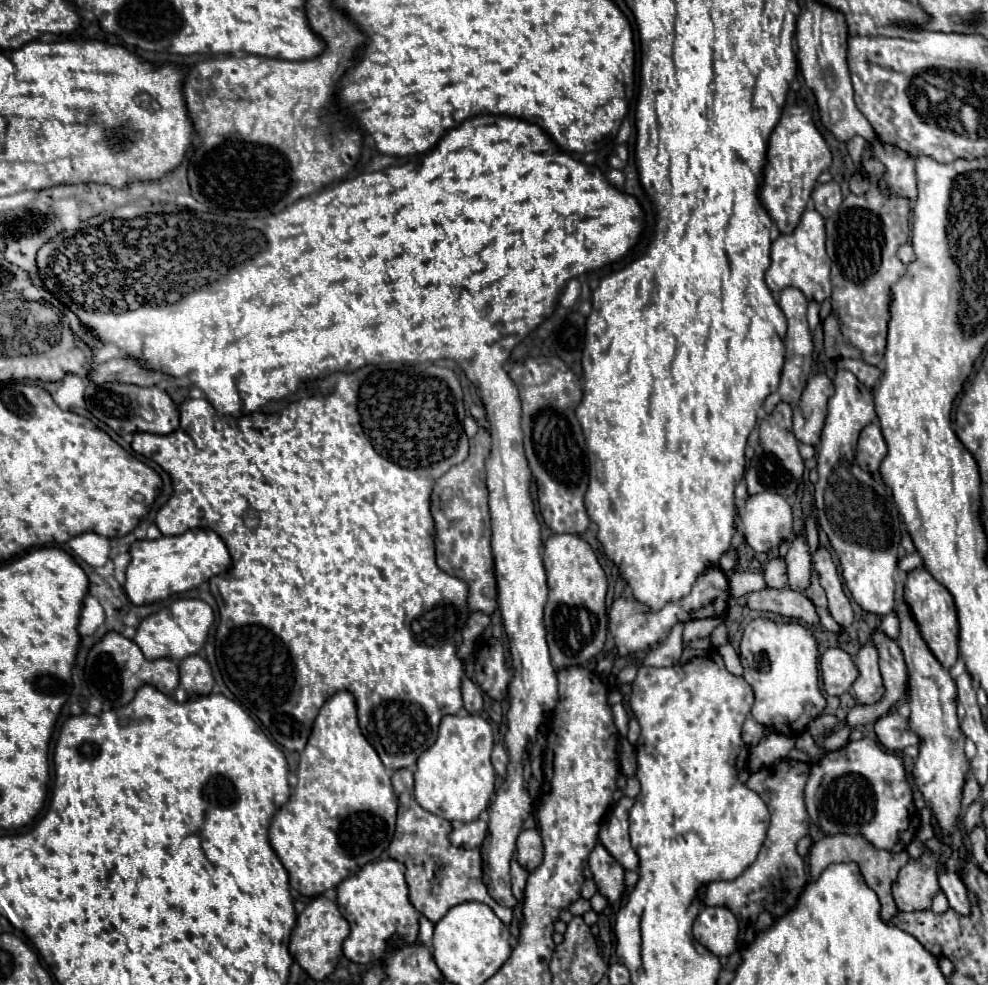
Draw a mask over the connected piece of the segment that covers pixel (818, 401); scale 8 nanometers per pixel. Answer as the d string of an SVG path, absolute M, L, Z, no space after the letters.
M825 374L809 378L799 406L793 410L793 434L799 442L819 446L827 418L827 402L833 396L833 382Z

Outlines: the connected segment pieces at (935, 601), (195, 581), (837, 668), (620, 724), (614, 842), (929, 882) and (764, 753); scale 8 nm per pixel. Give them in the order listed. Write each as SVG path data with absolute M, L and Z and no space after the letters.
M915 568L909 572L907 582L903 586L903 600L913 610L913 618L917 618L917 626L921 626L921 638L929 642L929 650L933 650L933 656L941 662L945 670L949 670L957 662L957 610L953 604L953 596L949 590L939 584L925 568Z
M199 528L199 530L187 530L185 534L179 536L161 536L157 540L135 540L129 548L131 554L131 562L127 566L125 572L125 592L129 596L129 600L133 604L147 604L147 602L157 602L157 600L165 600L171 594L179 594L185 590L191 590L195 586L199 586L201 582L209 580L215 574L221 574L225 570L229 570L231 566L231 558L227 552L225 542L219 538L217 532L209 530L209 528Z
M829 648L823 652L819 670L823 676L823 688L829 696L841 696L849 692L851 684L859 676L851 656L841 648Z
M623 705L614 706L613 718L620 736L625 738L628 732L629 716Z
M623 796L613 804L605 822L599 830L599 842L617 858L625 870L637 870L639 858L629 842L629 810L633 808L633 798Z
M909 860L893 884L893 900L905 912L929 908L937 892L939 884L933 860Z
M771 732L767 738L763 738L757 746L749 750L749 770L757 772L763 766L771 766L781 758L787 758L789 750L795 746L795 740L791 736L783 736L777 732Z

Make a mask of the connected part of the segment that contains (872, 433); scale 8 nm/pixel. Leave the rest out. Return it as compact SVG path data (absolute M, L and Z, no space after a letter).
M877 424L865 426L861 430L857 444L857 464L865 472L875 472L885 456L887 456L887 444L883 440L881 428Z

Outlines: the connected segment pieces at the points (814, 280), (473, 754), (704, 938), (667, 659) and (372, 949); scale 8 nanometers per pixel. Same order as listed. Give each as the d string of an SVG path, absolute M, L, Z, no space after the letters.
M805 210L799 226L793 234L781 234L771 246L771 266L765 274L767 286L773 292L781 292L789 286L799 288L809 302L823 302L831 296L829 258L825 252L825 222L817 210Z
M477 714L445 716L439 726L437 742L421 754L415 768L415 792L417 802L449 820L449 822L471 822L487 808L495 792L495 770L491 764L493 730L491 724Z
M703 908L693 924L695 940L723 958L737 950L737 918L729 908Z
M677 624L667 640L663 640L657 648L653 648L647 658L645 658L645 666L675 666L681 660L681 652L683 652L683 626L685 624Z
M393 858L371 862L357 874L345 878L337 886L337 906L341 916L351 926L351 934L343 942L343 954L357 964L369 964L383 958L387 942L393 934L399 934L405 942L413 942L417 938L419 912L409 902L405 866Z

